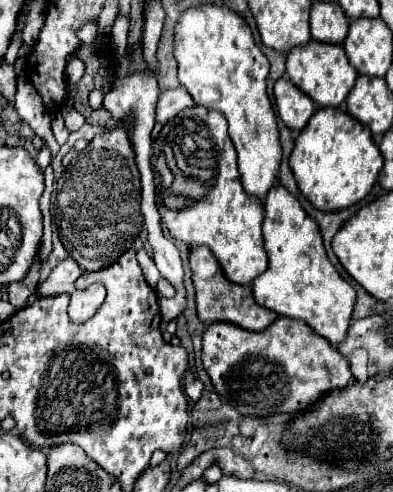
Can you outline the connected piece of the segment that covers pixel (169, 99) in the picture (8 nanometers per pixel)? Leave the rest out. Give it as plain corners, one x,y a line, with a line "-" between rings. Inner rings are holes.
179,87
179,89
171,89
171,91
163,91
159,95
159,101
157,101
157,123
165,123
169,121
171,117
175,117
179,111
187,109
187,107
193,107
193,99
191,95

